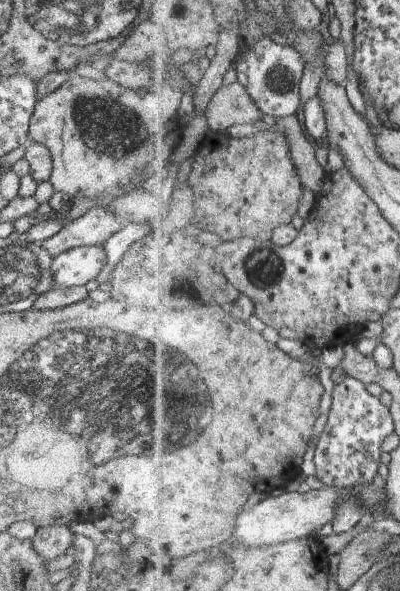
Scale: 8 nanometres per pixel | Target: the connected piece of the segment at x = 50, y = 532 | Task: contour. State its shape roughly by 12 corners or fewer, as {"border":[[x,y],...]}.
{"border":[[66,526],[37,527],[30,540],[44,561],[62,555],[72,533]]}

